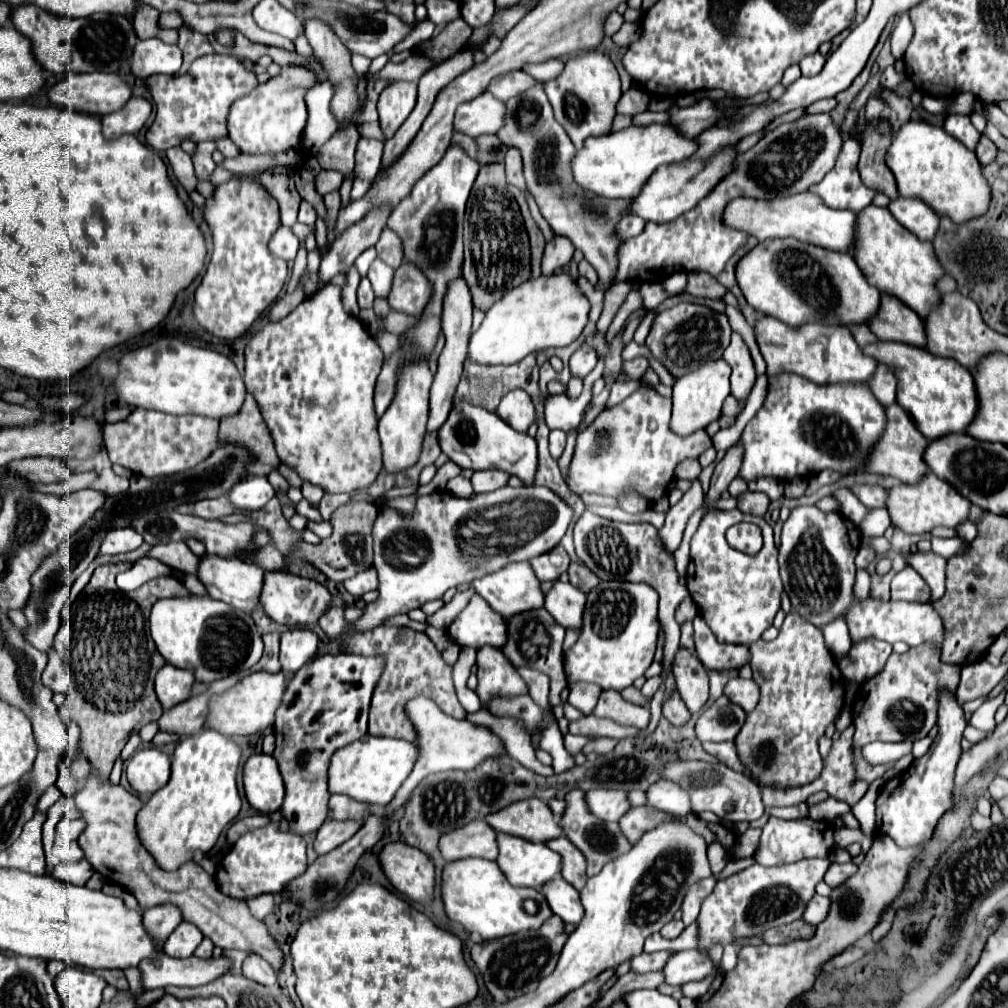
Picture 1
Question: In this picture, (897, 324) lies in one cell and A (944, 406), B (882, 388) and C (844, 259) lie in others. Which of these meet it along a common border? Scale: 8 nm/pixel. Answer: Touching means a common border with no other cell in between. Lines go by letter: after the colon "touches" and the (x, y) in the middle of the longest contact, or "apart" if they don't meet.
A: touches (903, 342)
B: apart
C: touches (877, 311)

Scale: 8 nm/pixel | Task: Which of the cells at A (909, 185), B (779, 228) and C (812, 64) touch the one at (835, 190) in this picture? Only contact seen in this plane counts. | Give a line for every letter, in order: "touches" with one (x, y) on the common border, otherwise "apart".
A: apart
B: touches (830, 206)
C: apart

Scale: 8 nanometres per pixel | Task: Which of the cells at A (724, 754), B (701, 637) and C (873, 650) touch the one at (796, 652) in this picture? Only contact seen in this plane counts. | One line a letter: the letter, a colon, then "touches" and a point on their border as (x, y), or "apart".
A: touches (739, 757)
B: touches (749, 654)
C: touches (840, 671)

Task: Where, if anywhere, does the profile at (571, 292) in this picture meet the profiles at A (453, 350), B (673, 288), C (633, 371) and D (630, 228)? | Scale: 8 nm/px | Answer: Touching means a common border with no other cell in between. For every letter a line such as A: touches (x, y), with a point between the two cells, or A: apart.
A: touches (467, 345)
B: apart
C: apart
D: apart

